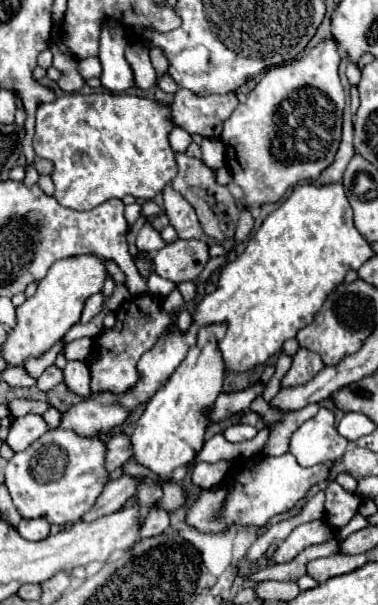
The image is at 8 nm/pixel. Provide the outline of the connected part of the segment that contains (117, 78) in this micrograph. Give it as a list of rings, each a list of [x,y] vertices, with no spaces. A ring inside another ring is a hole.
[[[106,19],[102,25],[98,57],[102,63],[100,81],[108,91],[126,91],[134,87],[134,73],[124,57],[126,45],[128,39],[124,35],[124,29],[116,21]]]

